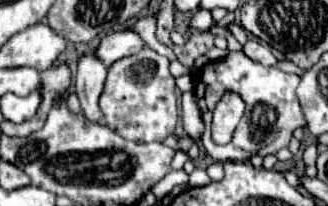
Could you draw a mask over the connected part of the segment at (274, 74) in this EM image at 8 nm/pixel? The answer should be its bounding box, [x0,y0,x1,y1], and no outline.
[194,52,306,156]

